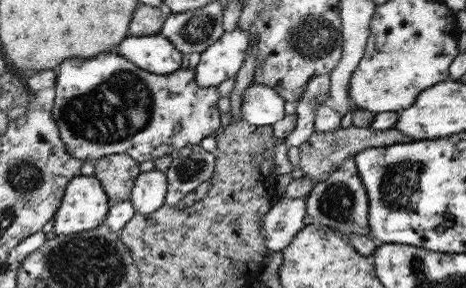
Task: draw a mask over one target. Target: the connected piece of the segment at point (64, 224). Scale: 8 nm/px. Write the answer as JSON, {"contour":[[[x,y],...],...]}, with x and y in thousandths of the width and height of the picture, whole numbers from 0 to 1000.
{"contour":[[[174,604],[150,622],[114,753],[120,816],[152,816],[212,788],[236,715],[227,663],[202,608]]]}

